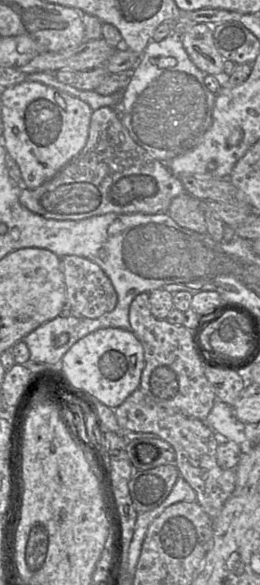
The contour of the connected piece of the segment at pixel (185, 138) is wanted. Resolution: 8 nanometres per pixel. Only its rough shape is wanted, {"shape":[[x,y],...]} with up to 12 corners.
{"shape":[[173,31],[147,45],[122,92],[100,95],[28,74],[112,107],[166,163],[194,148],[216,95]]}

